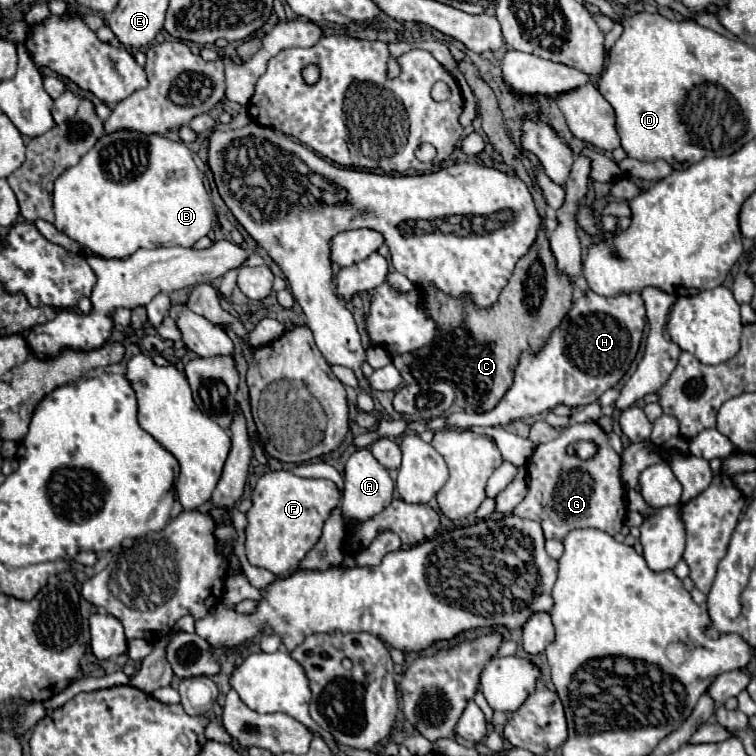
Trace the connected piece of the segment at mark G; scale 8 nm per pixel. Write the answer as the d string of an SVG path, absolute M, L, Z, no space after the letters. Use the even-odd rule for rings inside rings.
M583 422L567 428L559 438L539 444L533 452L533 456L527 462L527 472L529 472L529 518L537 518L541 526L549 522L549 534L545 534L545 540L563 540L571 530L577 528L597 528L601 532L607 532L609 536L615 536L621 532L623 520L625 520L625 486L621 480L621 456L611 448L607 434L597 422ZM573 442L593 442L597 446L597 454L581 460L577 454L567 452L567 448Z

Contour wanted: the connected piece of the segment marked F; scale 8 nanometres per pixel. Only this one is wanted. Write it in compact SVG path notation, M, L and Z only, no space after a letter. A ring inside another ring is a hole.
M275 470L267 472L259 478L257 486L253 488L253 506L247 512L247 528L245 528L245 554L249 564L265 568L273 572L275 576L285 574L305 558L305 554L313 548L313 544L321 536L321 528L329 512L335 508L339 502L339 492L331 480L321 480L321 478L299 478L289 470Z

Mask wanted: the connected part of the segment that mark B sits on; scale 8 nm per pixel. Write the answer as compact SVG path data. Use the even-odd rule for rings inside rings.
M115 132L97 140L97 144L87 152L81 162L69 168L63 176L55 180L53 190L55 222L53 226L77 240L81 246L91 248L103 258L125 260L139 248L159 248L159 246L183 246L191 248L199 238L207 236L213 228L215 210L209 194L203 186L201 174L189 148L183 142L175 142L167 136L145 136L137 132ZM129 146L141 146L141 166L131 164Z

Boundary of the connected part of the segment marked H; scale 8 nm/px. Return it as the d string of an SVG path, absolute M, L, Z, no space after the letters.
M587 292L585 296L577 298L571 312L565 316L563 324L555 328L551 334L549 342L537 352L523 352L519 366L515 368L515 382L509 388L509 392L503 396L503 400L485 414L449 414L449 422L455 424L457 428L469 428L469 426L503 426L515 418L527 418L541 414L545 410L555 408L557 404L565 404L569 408L585 406L589 402L595 402L607 388L613 388L623 374L629 370L629 364L633 362L639 342L643 336L643 326L645 326L645 304L641 294L619 294L617 298L605 298L595 292Z

